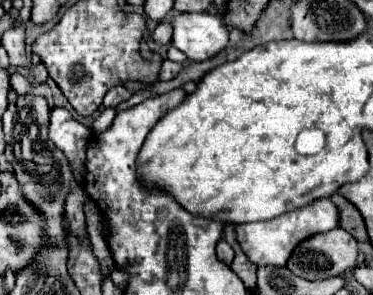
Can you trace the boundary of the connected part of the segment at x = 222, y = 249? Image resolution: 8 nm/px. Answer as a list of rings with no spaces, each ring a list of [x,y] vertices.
[[[220,239],[218,245],[216,245],[216,255],[218,255],[220,261],[224,261],[226,265],[230,265],[232,259],[234,259],[234,249],[224,239]]]

